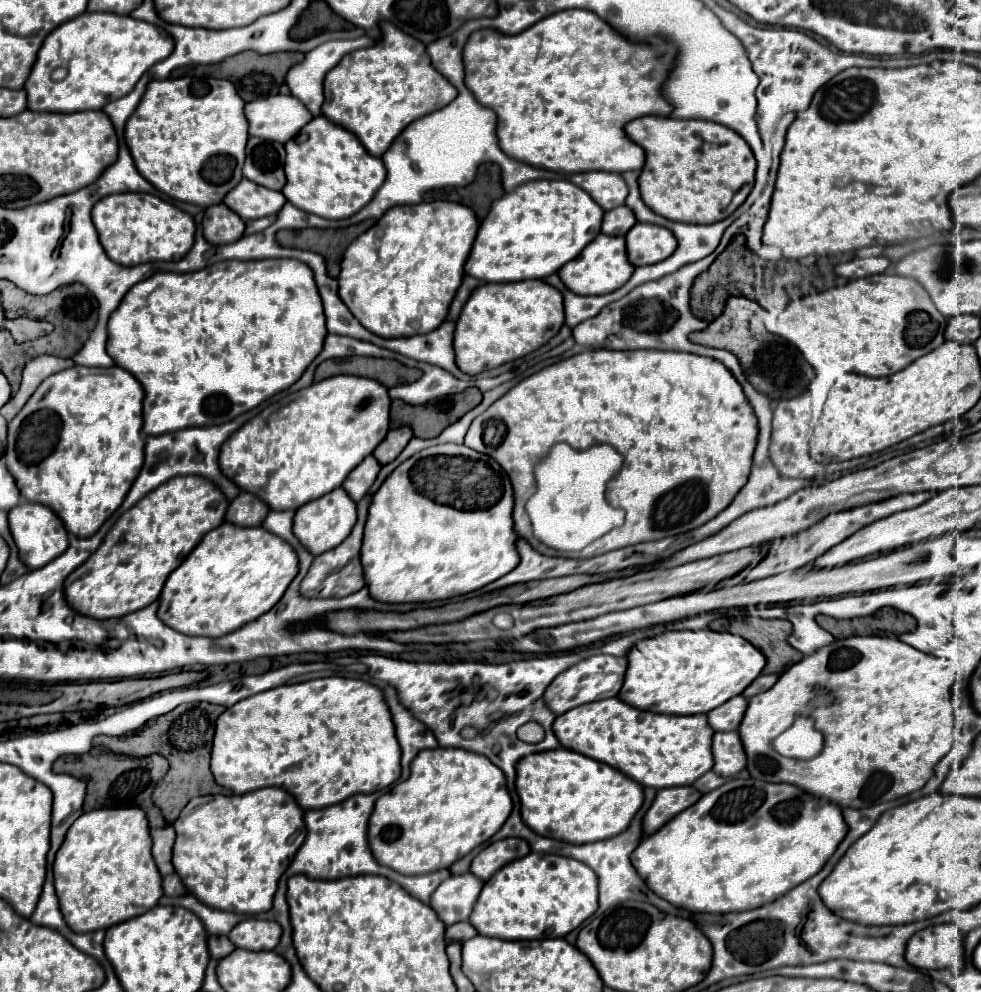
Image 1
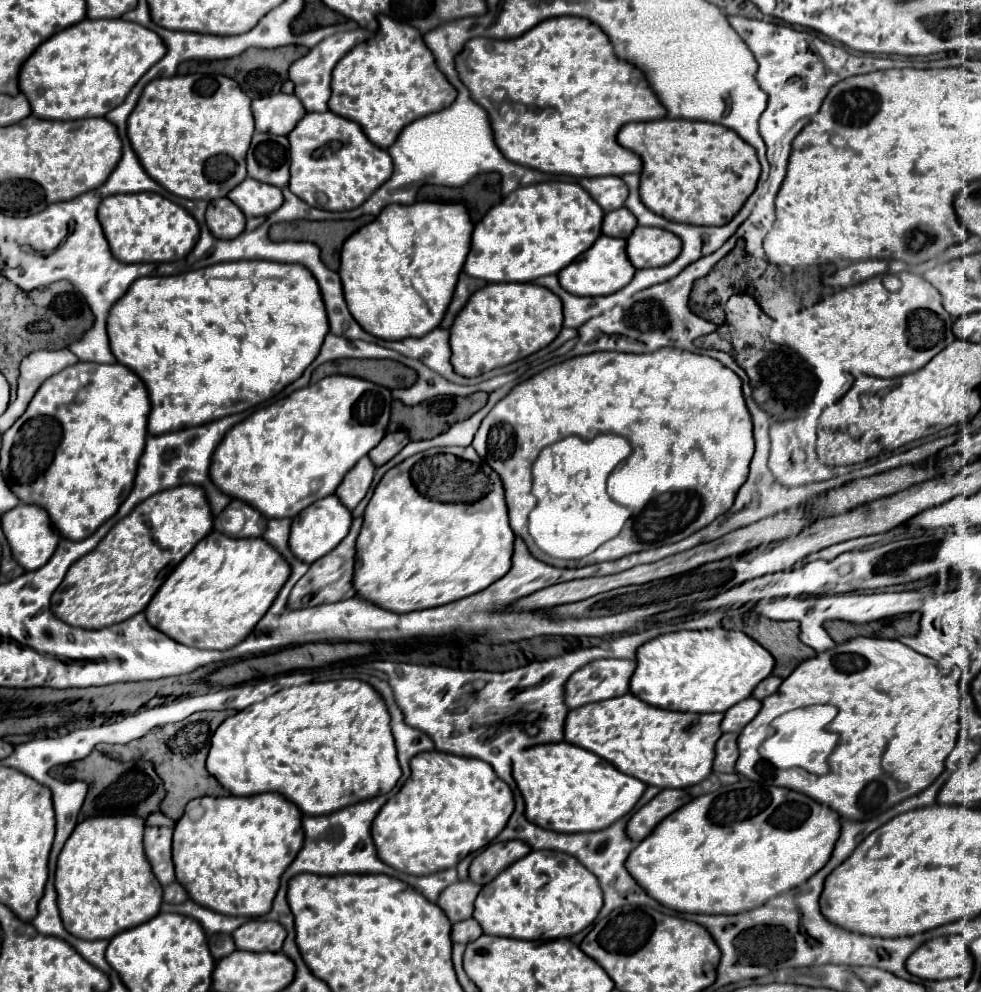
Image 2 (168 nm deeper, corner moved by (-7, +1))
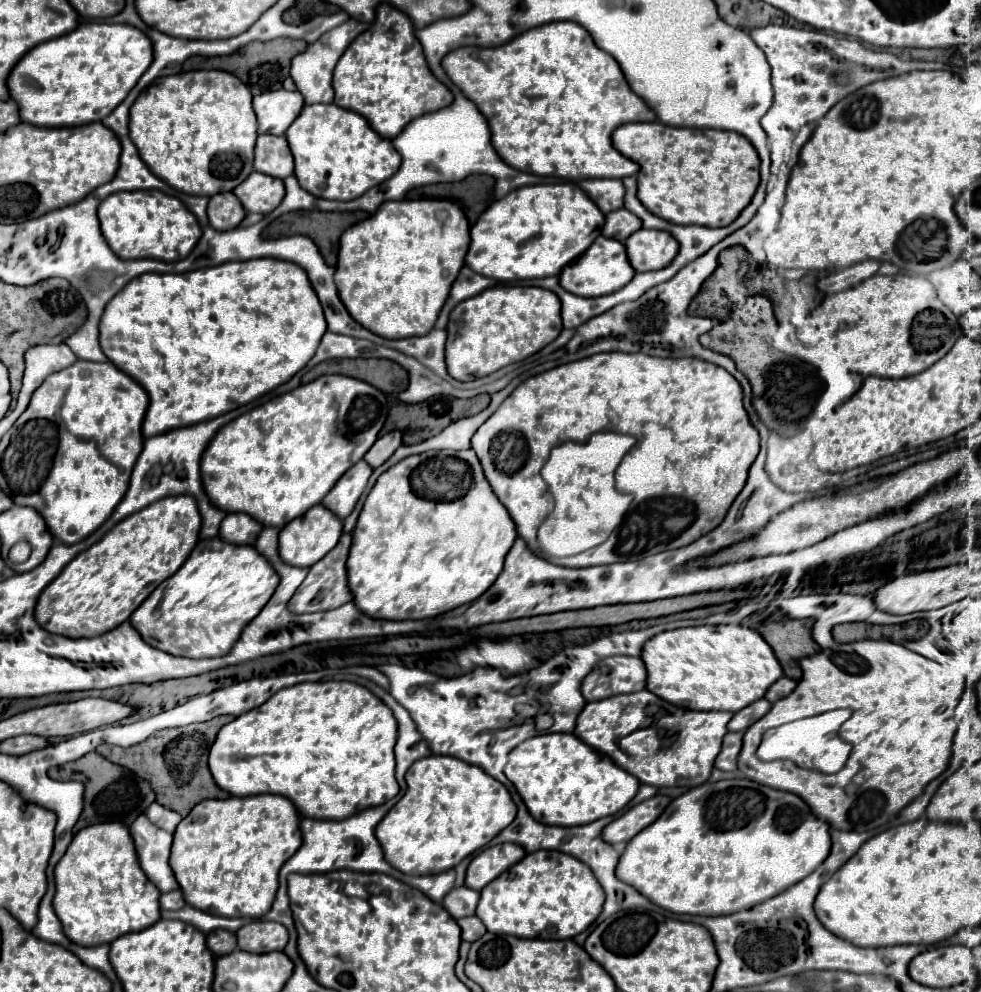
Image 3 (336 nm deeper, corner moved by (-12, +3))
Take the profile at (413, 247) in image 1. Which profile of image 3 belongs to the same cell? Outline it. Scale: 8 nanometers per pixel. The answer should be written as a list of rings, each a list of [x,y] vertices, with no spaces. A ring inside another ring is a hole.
[[[396,200],[396,202],[384,202],[384,204],[378,206],[378,210],[370,218],[358,222],[354,226],[350,226],[340,236],[338,262],[336,262],[336,272],[334,272],[338,296],[340,296],[342,304],[346,306],[346,310],[350,312],[350,316],[356,322],[360,322],[360,326],[368,328],[370,332],[374,332],[374,334],[378,334],[382,338],[398,340],[398,338],[410,338],[410,336],[424,336],[424,334],[428,334],[434,328],[434,322],[438,318],[438,312],[444,306],[444,300],[448,298],[450,286],[456,280],[460,268],[464,266],[464,256],[466,256],[468,244],[470,244],[470,226],[468,226],[468,220],[466,220],[464,212],[456,204],[452,204],[448,200]]]

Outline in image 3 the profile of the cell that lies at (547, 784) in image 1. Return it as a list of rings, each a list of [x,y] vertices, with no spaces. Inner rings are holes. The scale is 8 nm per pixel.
[[[538,734],[530,740],[520,742],[510,752],[510,760],[504,768],[504,774],[522,796],[534,820],[550,826],[580,826],[580,824],[590,824],[604,816],[612,816],[636,796],[640,786],[640,782],[632,774],[618,768],[606,754],[588,748],[574,734]]]

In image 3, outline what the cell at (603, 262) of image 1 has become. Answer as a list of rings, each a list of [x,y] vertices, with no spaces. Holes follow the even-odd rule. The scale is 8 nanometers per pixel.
[[[596,238],[596,242],[580,256],[576,258],[576,262],[568,264],[558,280],[560,280],[560,286],[564,290],[568,290],[570,294],[576,294],[576,296],[584,296],[584,298],[598,298],[598,296],[606,296],[606,294],[612,294],[616,290],[620,290],[622,286],[626,286],[630,282],[630,278],[634,278],[634,270],[626,258],[626,248],[624,244],[620,244],[618,240],[612,240],[612,238]]]

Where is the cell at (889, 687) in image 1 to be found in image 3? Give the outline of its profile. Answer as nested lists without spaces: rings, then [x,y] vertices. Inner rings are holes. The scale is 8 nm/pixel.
[[[860,640],[860,642],[850,642],[850,644],[840,644],[836,648],[828,648],[828,650],[822,650],[820,654],[814,654],[814,656],[808,656],[808,658],[802,658],[800,660],[800,666],[802,666],[802,680],[798,682],[796,690],[788,696],[788,698],[782,698],[778,702],[772,704],[772,710],[760,718],[758,722],[754,722],[746,732],[744,732],[744,744],[742,744],[742,750],[740,750],[740,758],[738,758],[738,770],[748,778],[748,780],[754,780],[754,782],[760,782],[764,786],[772,786],[776,790],[788,790],[800,798],[804,798],[804,802],[808,802],[812,814],[816,814],[816,818],[828,822],[832,828],[836,830],[856,830],[856,832],[866,832],[866,830],[872,830],[872,828],[878,828],[878,826],[884,826],[888,820],[892,820],[904,806],[908,806],[914,798],[918,798],[926,784],[932,782],[936,776],[940,776],[946,766],[948,766],[948,760],[950,760],[950,748],[952,748],[952,738],[954,738],[954,732],[956,732],[956,722],[954,722],[954,708],[964,692],[964,676],[954,672],[954,670],[948,670],[944,666],[940,666],[938,662],[932,662],[900,644],[894,644],[894,642],[888,642],[888,640]],[[834,708],[850,708],[852,710],[852,716],[850,720],[846,720],[842,724],[838,735],[844,740],[850,740],[852,744],[852,752],[850,752],[850,758],[846,762],[846,766],[836,772],[836,774],[820,774],[818,770],[804,770],[800,766],[796,766],[794,762],[760,762],[758,756],[756,756],[756,748],[762,740],[762,734],[768,730],[768,728],[774,728],[774,726],[780,726],[780,724],[786,724],[786,722],[792,722],[792,720],[800,720],[800,718],[808,718],[808,716],[816,716],[816,714],[822,714],[826,710],[834,710]]]

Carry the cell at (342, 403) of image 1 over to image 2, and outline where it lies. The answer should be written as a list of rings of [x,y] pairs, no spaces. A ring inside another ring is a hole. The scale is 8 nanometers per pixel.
[[[327,376],[317,384],[309,384],[233,426],[213,454],[211,480],[225,494],[245,500],[267,518],[295,518],[315,500],[331,496],[345,474],[383,440],[387,434],[391,400],[391,390],[353,376]]]

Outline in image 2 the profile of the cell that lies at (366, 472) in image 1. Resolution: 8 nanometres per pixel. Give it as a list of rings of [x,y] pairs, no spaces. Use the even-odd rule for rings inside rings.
[[[365,456],[363,460],[359,460],[359,464],[355,464],[355,468],[351,468],[351,472],[347,472],[347,476],[343,478],[343,484],[339,484],[337,488],[337,496],[341,498],[341,502],[353,510],[367,494],[371,482],[373,482],[373,474],[375,474],[375,466],[371,462],[369,456]]]

